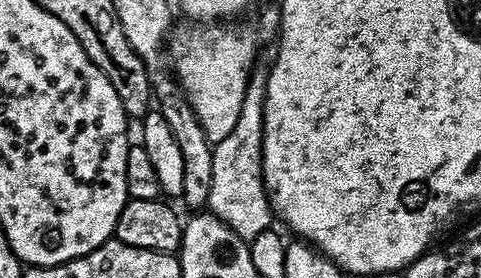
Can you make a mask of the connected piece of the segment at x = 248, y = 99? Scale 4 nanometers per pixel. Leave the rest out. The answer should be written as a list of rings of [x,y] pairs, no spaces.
[[[255,68],[244,93],[244,107],[240,119],[232,127],[232,135],[220,139],[213,146],[212,191],[208,202],[209,212],[215,213],[236,235],[249,243],[260,231],[271,228],[272,210],[262,178],[262,140],[264,139],[264,99],[266,98],[267,70]]]

